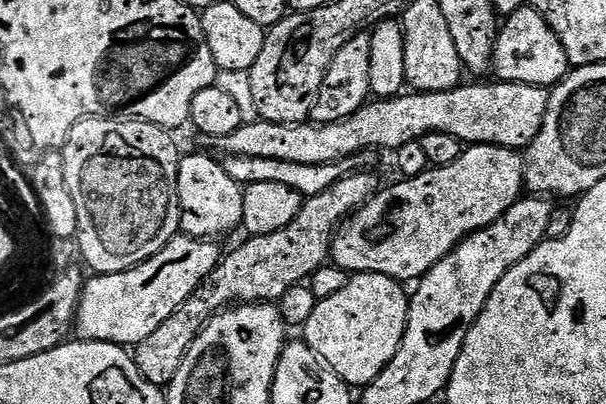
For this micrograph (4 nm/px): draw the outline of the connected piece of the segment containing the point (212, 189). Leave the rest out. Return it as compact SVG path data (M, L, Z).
M203 154L207 156L187 156L184 155L179 162L179 222L182 231L188 236L196 238L219 238L215 236L223 236L226 232L231 232L234 228L238 229L243 222L243 188L237 182L233 182L233 178L229 178L229 174L225 174L222 163L217 159L214 160L211 154Z

